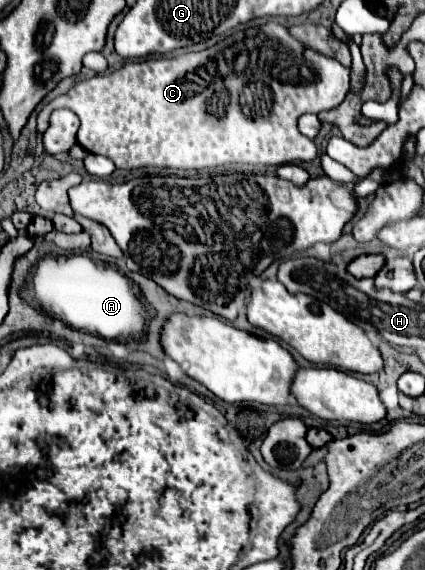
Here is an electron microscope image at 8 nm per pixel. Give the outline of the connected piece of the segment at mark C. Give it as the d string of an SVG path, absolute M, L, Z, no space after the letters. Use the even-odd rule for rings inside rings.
M268 22L258 28L240 30L240 34L232 34L232 36L224 38L222 42L218 42L216 46L206 48L202 52L190 52L190 54L182 54L178 58L132 62L132 64L124 64L120 70L116 70L108 76L94 76L94 78L82 80L82 82L74 84L66 94L54 98L50 102L50 106L42 108L42 112L38 116L38 126L42 126L42 130L44 130L48 126L48 118L52 114L52 110L56 110L56 108L72 110L80 118L78 144L92 154L102 154L102 156L110 158L116 164L116 168L120 168L120 170L134 170L134 168L142 168L142 166L182 168L182 170L200 170L200 168L212 168L212 166L224 166L224 164L280 166L280 164L288 164L294 160L308 160L310 162L318 156L316 144L298 132L296 122L304 112L322 112L322 110L336 108L344 100L348 90L350 90L350 68L344 68L338 60L322 58L322 54L314 54L314 50L310 50L310 48L302 46L298 40L290 38L290 34L284 26L280 26L276 22ZM242 94L250 94L250 118L242 112L242 100L244 100Z

